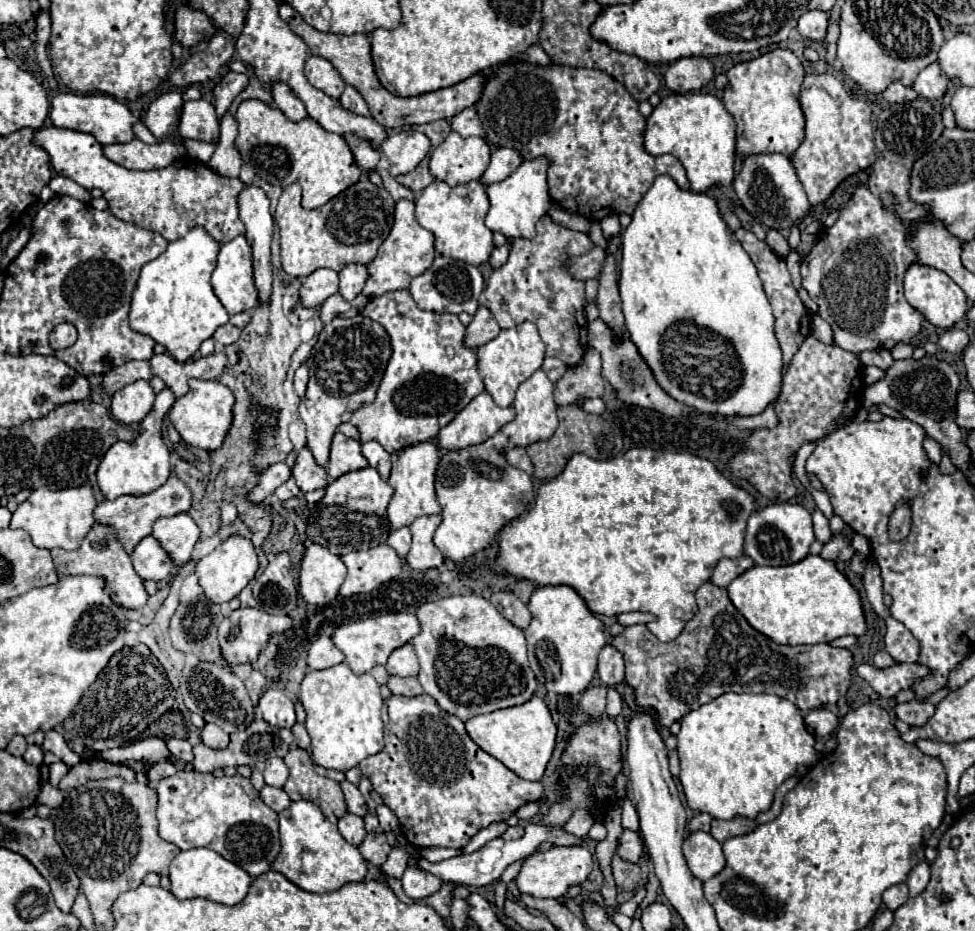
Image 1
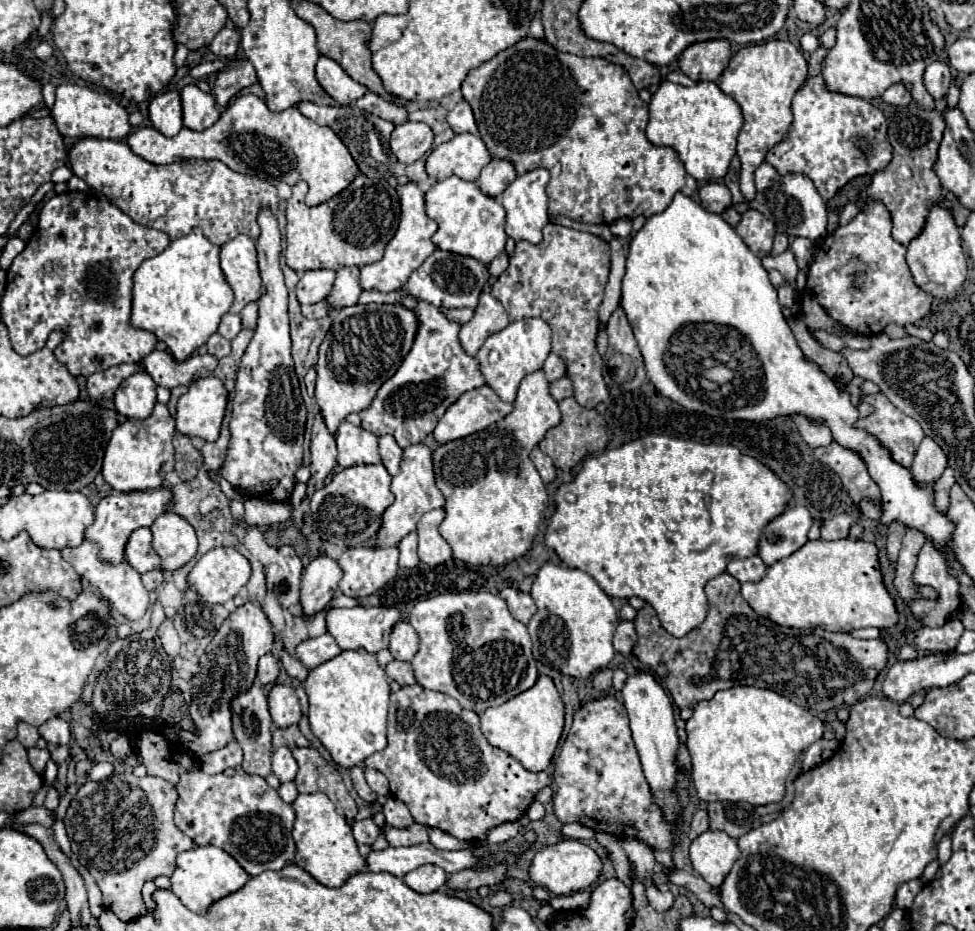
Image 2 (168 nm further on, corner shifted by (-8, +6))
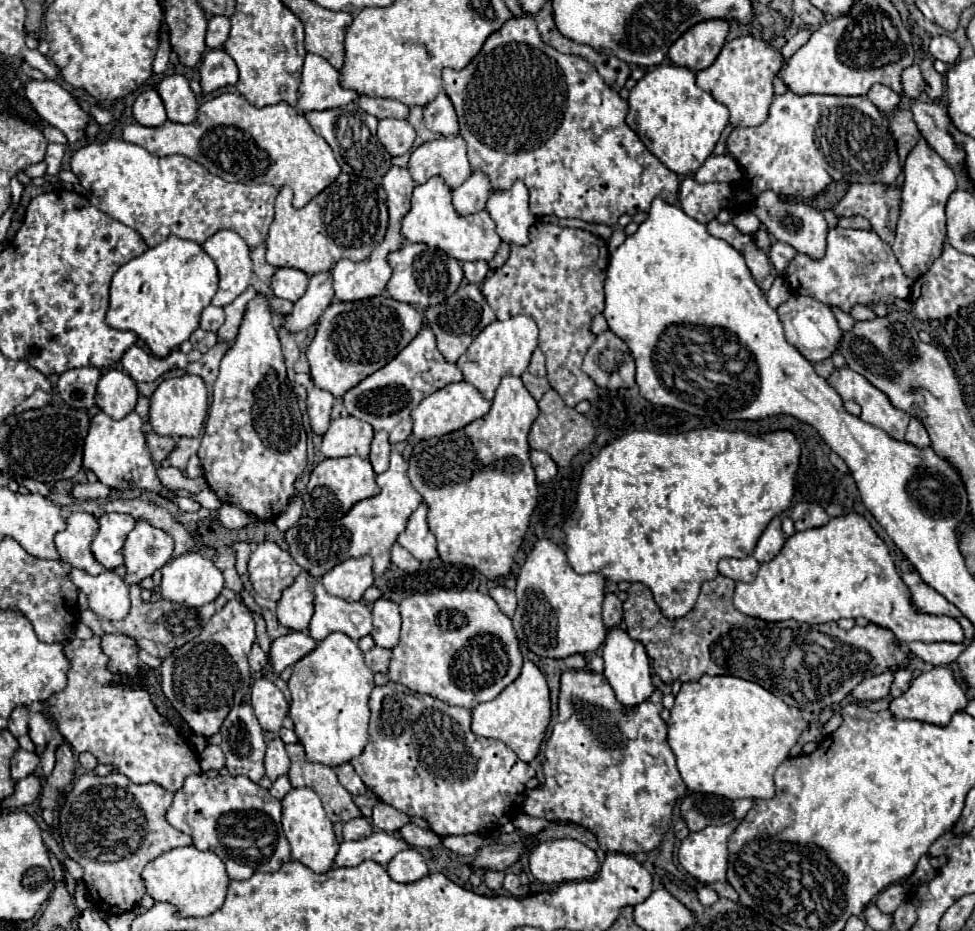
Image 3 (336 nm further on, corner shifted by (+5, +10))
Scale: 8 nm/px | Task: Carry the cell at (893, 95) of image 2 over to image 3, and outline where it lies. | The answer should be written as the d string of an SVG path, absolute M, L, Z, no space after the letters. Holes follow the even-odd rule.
M875 84L875 86L869 90L867 98L869 98L881 112L891 112L891 110L895 110L897 104L901 102L901 96L895 94L889 86L883 86L883 84Z

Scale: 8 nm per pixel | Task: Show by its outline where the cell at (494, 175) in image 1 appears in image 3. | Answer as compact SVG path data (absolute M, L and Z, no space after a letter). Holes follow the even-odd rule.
M475 172L459 188L453 190L453 206L457 214L469 216L485 208L489 194L491 194L489 178L481 172Z

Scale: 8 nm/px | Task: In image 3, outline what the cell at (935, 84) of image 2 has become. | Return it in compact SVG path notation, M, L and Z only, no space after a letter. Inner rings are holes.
M913 64L913 66L909 66L907 70L903 70L903 74L901 74L901 84L903 84L901 96L907 98L907 100L917 100L917 98L923 94L923 90L925 90L925 80L923 80L923 76L921 76L919 66Z

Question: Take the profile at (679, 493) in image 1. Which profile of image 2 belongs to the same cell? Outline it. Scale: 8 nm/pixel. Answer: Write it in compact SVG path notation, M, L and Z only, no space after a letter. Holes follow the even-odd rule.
M646 436L646 438L638 438L632 440L620 448L614 448L602 456L592 456L588 460L584 460L582 470L576 474L576 478L568 484L562 484L556 492L554 492L554 514L548 520L548 528L544 534L544 544L554 550L560 558L560 562L564 562L568 568L578 568L588 572L598 586L610 596L610 598L632 598L638 596L644 602L648 602L656 614L658 620L662 622L664 630L670 632L672 636L680 638L686 636L692 628L696 628L698 624L704 622L706 612L708 612L708 600L704 594L704 586L710 578L716 578L718 574L726 572L726 564L730 562L730 558L748 558L754 556L758 552L758 538L762 528L776 518L778 514L784 512L786 502L790 500L790 492L788 486L772 474L772 470L764 468L758 460L742 454L738 448L734 446L718 446L718 444L698 444L692 440L680 440L680 438L670 438L670 436Z

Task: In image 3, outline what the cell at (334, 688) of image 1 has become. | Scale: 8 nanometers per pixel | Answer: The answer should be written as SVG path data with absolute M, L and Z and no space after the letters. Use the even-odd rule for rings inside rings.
M341 632L319 640L317 646L293 666L289 678L289 718L295 724L295 734L309 762L335 768L363 752L369 740L369 694L373 686L373 672L365 666L363 652L357 642Z

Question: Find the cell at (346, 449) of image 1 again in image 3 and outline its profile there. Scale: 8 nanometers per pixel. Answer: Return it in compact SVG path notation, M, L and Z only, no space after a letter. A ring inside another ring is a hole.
M353 416L347 418L337 418L331 422L329 430L323 436L321 452L327 458L341 458L341 456L369 456L369 444L373 440L373 428L357 420Z

